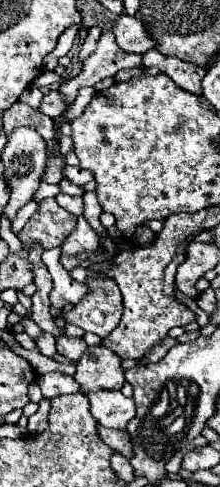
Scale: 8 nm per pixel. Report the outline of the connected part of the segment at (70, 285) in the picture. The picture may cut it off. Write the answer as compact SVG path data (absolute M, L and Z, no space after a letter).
M49 248L41 256L45 266L51 272L53 278L53 292L51 292L51 306L61 310L67 304L77 304L85 298L89 292L89 286L85 282L77 282L69 276L69 272L59 264L59 248Z

